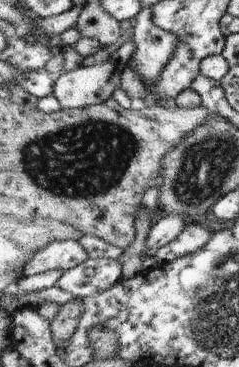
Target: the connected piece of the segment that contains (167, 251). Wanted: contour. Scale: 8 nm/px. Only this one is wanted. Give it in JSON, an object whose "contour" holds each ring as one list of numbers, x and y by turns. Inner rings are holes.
{"contour":[[197,222,189,223,185,227,185,231,175,241,162,247,154,256,160,265,169,265,169,263,173,263,175,260,191,255,191,253,197,253,197,251,207,247,214,234]]}

